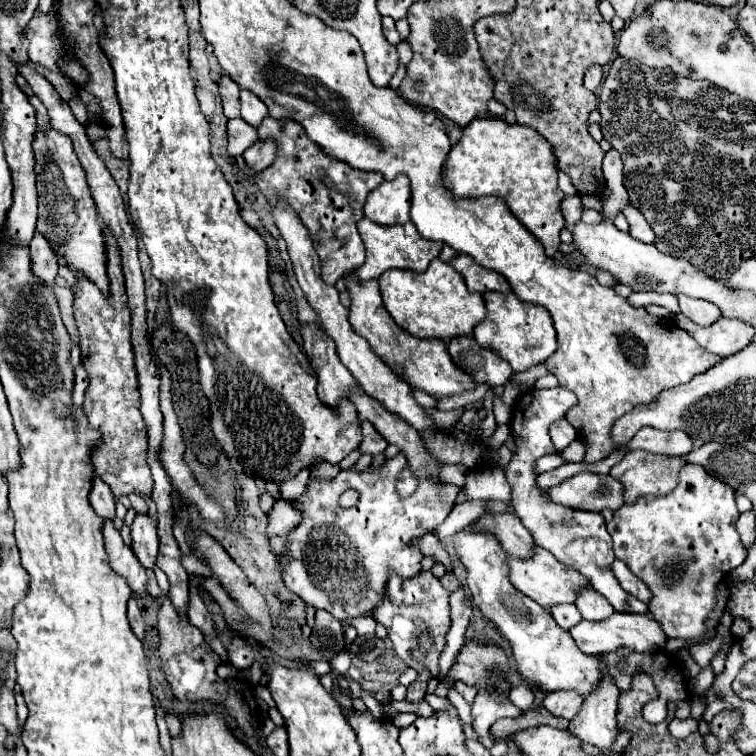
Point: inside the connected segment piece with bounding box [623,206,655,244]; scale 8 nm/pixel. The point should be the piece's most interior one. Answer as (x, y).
(640, 229)

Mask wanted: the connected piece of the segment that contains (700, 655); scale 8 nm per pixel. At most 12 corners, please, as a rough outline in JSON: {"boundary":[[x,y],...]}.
{"boundary":[[719,628],[717,638],[690,648],[701,668],[710,665],[713,656],[729,632]]}

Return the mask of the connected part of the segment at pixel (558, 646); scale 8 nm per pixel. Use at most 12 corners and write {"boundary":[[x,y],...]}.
{"boundary":[[453,536],[483,616],[543,692],[589,694],[599,658],[509,584],[493,536]]}

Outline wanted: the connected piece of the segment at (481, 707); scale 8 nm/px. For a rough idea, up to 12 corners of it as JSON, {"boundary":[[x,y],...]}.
{"boundary":[[477,692],[473,730],[491,748],[489,728],[497,718],[521,712],[505,696]]}

